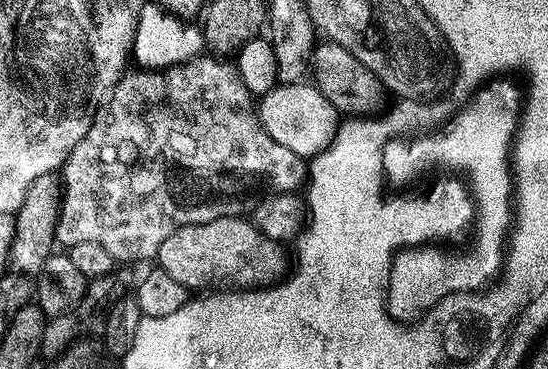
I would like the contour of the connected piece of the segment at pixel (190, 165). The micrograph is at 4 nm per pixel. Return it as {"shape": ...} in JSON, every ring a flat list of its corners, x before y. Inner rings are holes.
{"shape":[[202,55,192,62,173,66,171,69,159,71,131,71,125,72,120,81,110,90,105,102,96,110,90,127,82,139,78,139,78,147,70,151,62,170,62,196,58,201,58,216,56,218,55,240,67,247,74,243,98,243,117,263,124,261,149,261,155,258,158,247,162,247,162,239,178,227,186,227,194,223,210,223,214,219,234,217,245,212,244,209,244,181,248,185,257,185,268,193,292,193,306,179,305,162,294,151,287,150,280,143,274,143,261,128,257,116,254,114,254,97,246,91,246,87,236,74,235,64,228,65,224,59,217,59,212,55]]}

